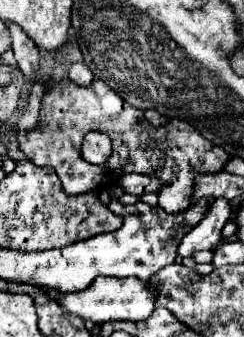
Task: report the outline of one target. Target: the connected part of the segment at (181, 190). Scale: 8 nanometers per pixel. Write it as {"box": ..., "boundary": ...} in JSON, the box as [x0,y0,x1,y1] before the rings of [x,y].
{"box":[18,79,228,213],"boundary":[[[66,79],[48,89],[42,99],[39,119],[40,123],[34,131],[18,137],[20,149],[34,165],[52,167],[68,195],[96,191],[106,179],[106,165],[92,165],[80,155],[82,139],[90,131],[106,133],[112,139],[114,165],[108,165],[108,171],[122,173],[124,165],[130,163],[130,173],[146,173],[162,181],[158,205],[168,213],[184,211],[190,205],[192,179],[196,171],[220,171],[228,161],[228,153],[204,139],[188,121],[170,119],[168,127],[154,129],[146,121],[142,109],[128,105],[98,79],[94,79],[90,87],[78,87]]]}

